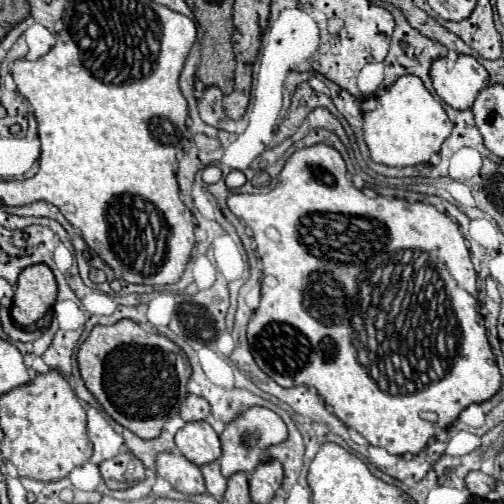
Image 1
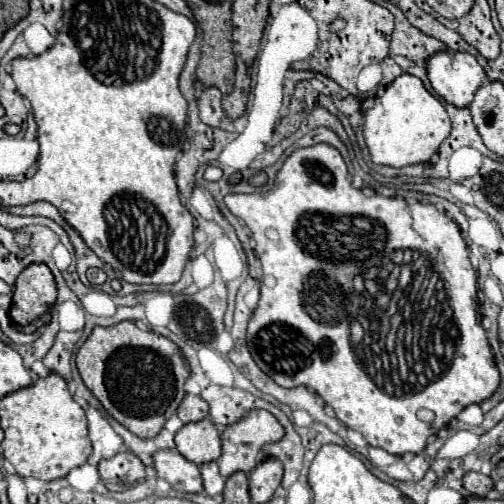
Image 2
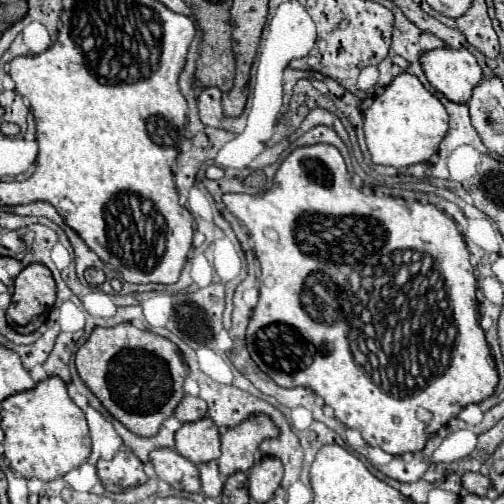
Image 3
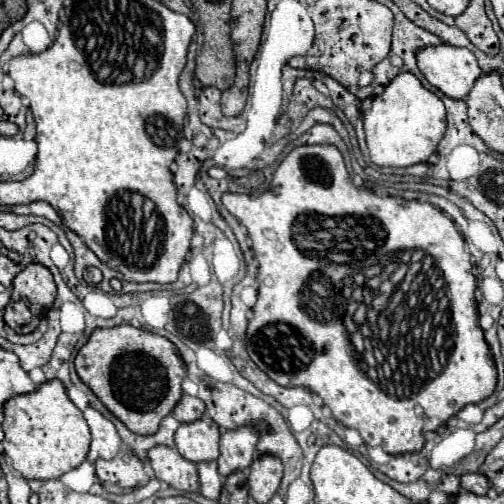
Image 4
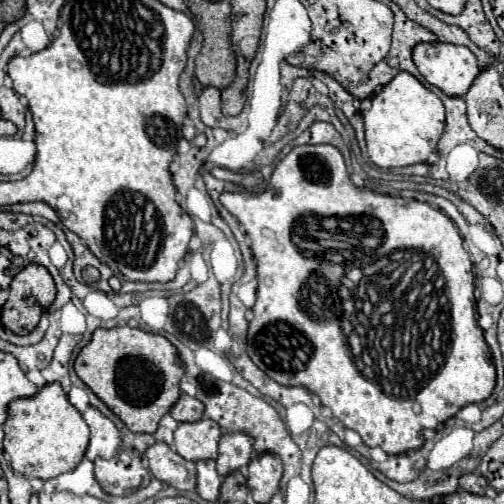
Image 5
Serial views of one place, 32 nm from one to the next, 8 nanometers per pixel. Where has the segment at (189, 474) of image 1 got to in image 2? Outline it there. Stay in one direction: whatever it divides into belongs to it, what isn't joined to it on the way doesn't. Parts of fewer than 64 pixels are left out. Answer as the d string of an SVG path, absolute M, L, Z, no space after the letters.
M160 450L154 454L154 468L158 478L164 478L170 482L170 486L178 492L190 492L198 494L204 490L200 468L186 460L176 450Z

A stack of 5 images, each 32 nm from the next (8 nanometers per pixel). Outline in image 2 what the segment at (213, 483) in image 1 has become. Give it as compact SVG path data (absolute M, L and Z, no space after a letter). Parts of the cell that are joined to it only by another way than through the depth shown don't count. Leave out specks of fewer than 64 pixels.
M208 462L200 466L202 472L202 480L204 480L204 490L208 496L212 496L214 500L222 500L222 492L224 492L224 484L226 478L220 474L218 470L218 462Z

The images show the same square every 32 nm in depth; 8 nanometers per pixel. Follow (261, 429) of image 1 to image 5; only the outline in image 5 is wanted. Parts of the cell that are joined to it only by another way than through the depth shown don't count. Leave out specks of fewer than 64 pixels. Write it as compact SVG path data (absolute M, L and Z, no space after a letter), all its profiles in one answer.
M226 432L220 438L220 456L218 456L218 474L228 476L250 464L254 452L252 436L246 432Z

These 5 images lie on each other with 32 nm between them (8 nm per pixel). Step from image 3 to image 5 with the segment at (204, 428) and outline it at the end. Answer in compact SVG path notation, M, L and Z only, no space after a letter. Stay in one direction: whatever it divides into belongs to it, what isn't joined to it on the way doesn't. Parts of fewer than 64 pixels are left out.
M202 418L196 422L180 424L174 432L174 446L178 454L190 462L214 460L218 456L220 426L214 420Z

